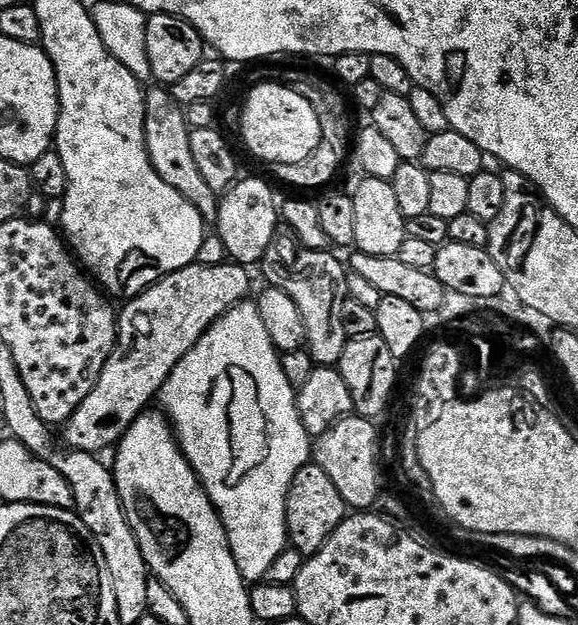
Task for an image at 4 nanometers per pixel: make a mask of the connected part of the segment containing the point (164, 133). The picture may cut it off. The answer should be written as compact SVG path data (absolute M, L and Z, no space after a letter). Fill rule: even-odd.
M151 88L145 90L145 143L151 164L179 196L183 196L194 208L200 212L201 217L213 220L217 217L217 204L219 196L211 192L207 180L195 165L195 156L191 153L189 143L189 122L185 119L185 111L174 101L172 93L165 88Z

